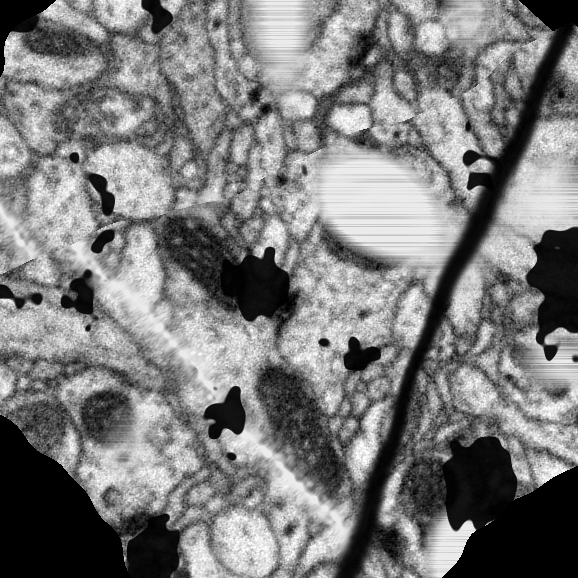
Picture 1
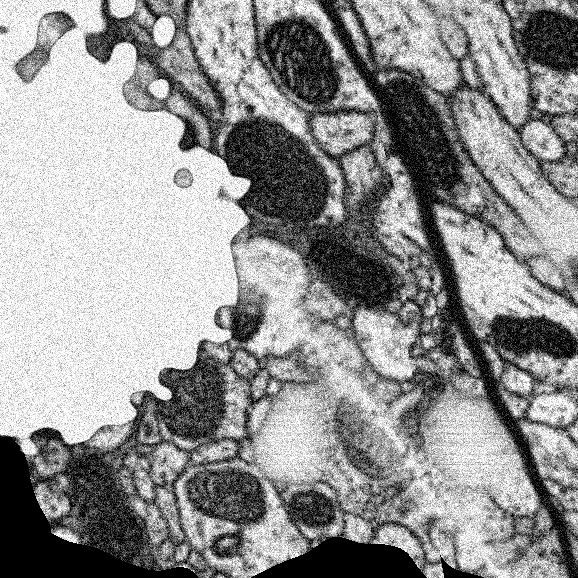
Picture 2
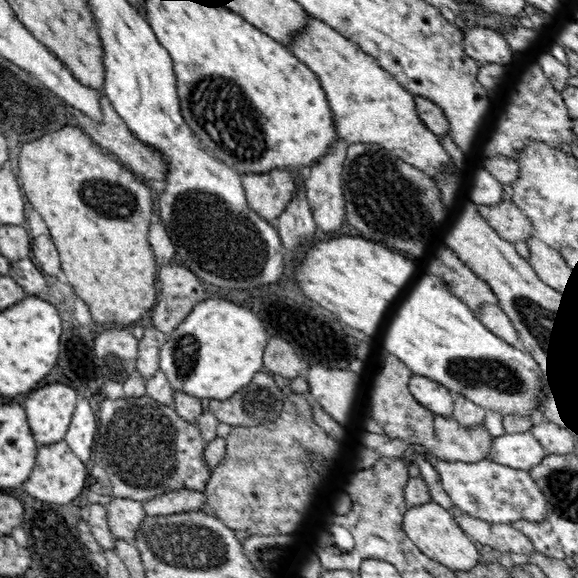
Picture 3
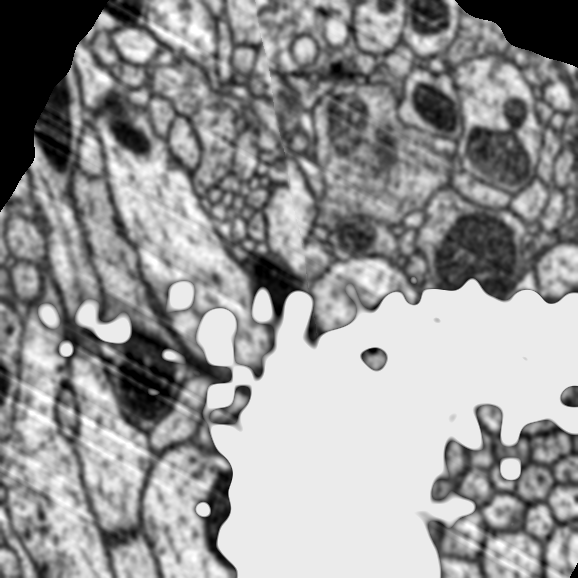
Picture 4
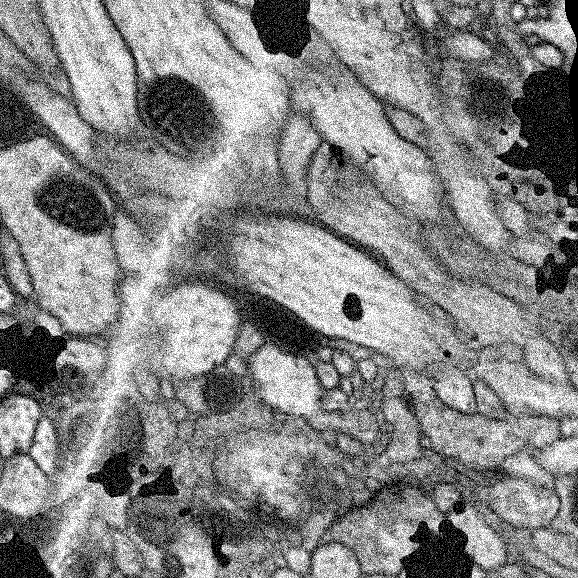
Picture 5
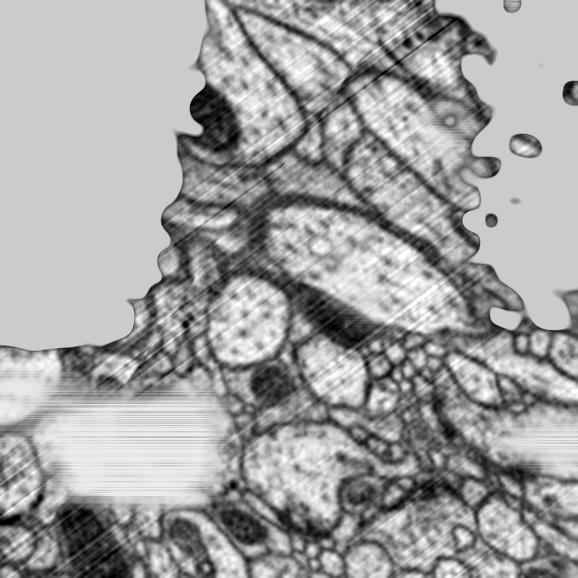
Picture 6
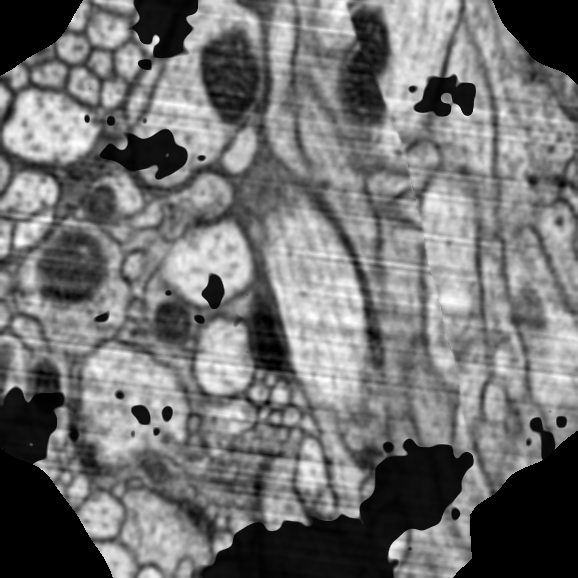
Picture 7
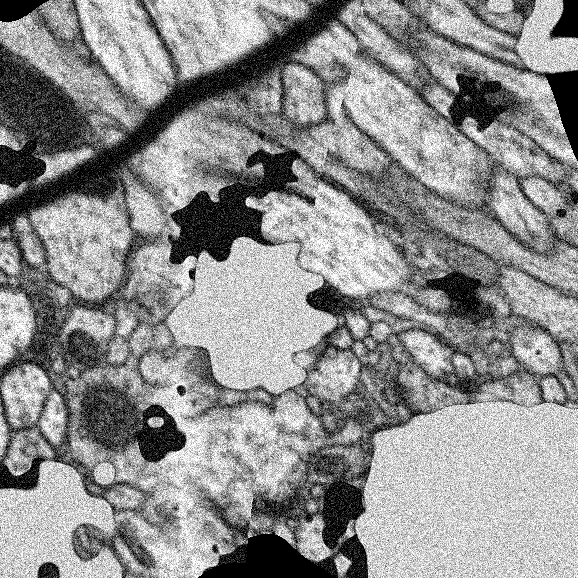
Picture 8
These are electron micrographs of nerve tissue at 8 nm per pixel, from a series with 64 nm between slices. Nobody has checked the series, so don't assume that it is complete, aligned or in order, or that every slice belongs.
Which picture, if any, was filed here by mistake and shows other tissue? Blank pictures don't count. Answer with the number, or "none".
1

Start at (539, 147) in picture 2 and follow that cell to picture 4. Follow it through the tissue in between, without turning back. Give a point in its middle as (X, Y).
(28, 283)

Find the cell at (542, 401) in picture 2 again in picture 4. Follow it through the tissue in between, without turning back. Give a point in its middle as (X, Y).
(136, 45)

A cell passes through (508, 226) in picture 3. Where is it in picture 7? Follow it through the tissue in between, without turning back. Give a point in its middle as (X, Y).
(493, 442)

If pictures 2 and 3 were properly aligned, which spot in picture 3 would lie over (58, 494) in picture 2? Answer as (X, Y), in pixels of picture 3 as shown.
(13, 548)

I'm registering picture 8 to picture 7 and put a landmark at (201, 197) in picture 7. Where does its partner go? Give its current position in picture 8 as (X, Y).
(149, 273)

